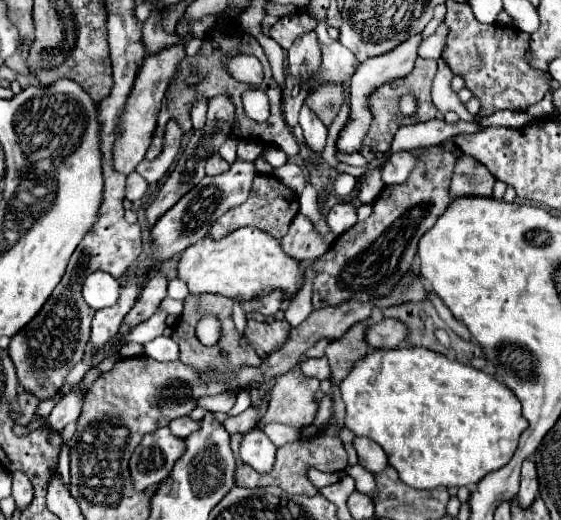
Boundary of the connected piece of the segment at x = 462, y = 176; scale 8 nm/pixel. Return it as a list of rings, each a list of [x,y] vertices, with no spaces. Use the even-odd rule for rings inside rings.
[[[467,155],[457,159],[457,167],[453,169],[453,179],[449,185],[451,201],[461,195],[477,195],[477,197],[493,197],[493,175],[489,171],[473,171],[475,163],[469,165]]]

